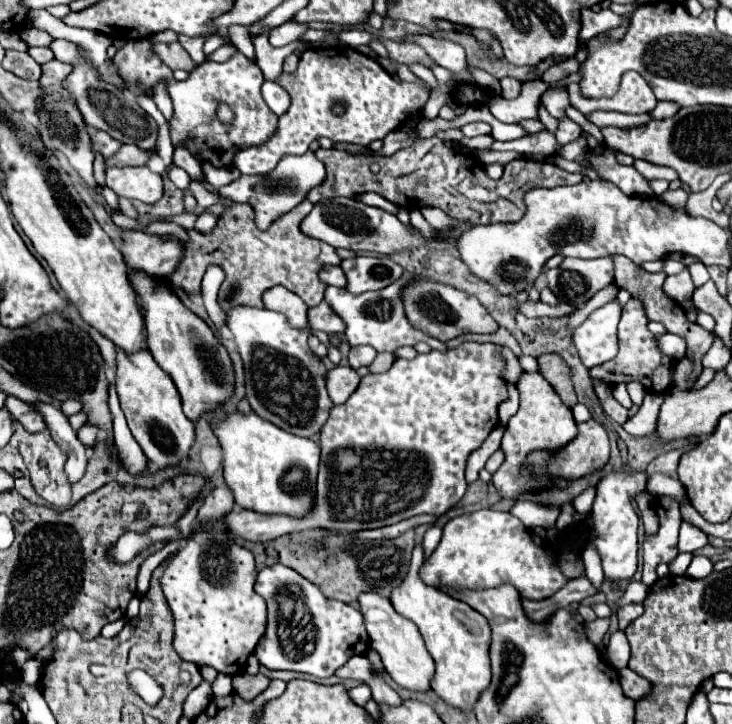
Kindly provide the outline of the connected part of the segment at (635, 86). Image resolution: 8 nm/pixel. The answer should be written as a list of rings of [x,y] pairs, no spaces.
[[[626,72],[622,76],[620,92],[612,98],[584,98],[580,96],[578,84],[572,84],[570,102],[584,116],[590,116],[598,110],[616,110],[626,114],[650,114],[658,104],[648,82],[638,72]]]

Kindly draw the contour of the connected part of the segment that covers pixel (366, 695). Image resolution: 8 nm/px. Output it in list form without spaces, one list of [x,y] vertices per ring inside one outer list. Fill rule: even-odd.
[[[360,684],[356,688],[350,690],[350,698],[358,704],[358,706],[366,706],[366,702],[372,698],[372,690],[368,684]]]

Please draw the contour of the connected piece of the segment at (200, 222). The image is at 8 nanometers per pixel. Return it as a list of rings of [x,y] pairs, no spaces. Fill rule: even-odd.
[[[204,212],[204,214],[200,214],[200,216],[198,216],[198,220],[196,220],[196,226],[194,226],[194,228],[196,228],[196,230],[200,230],[200,232],[210,234],[214,226],[216,226],[216,218],[214,218],[212,214]]]

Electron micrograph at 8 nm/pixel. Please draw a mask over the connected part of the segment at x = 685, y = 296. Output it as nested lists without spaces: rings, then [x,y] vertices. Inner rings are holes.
[[[682,270],[680,274],[668,276],[664,282],[664,294],[670,296],[678,304],[684,304],[686,300],[690,300],[692,292],[694,292],[694,282],[692,282],[688,270]]]

